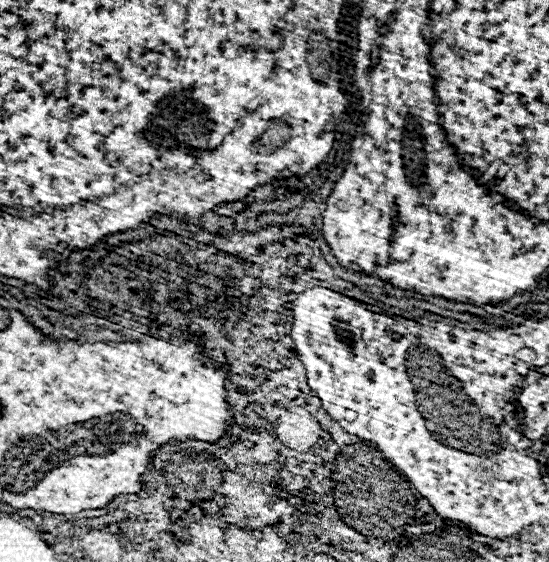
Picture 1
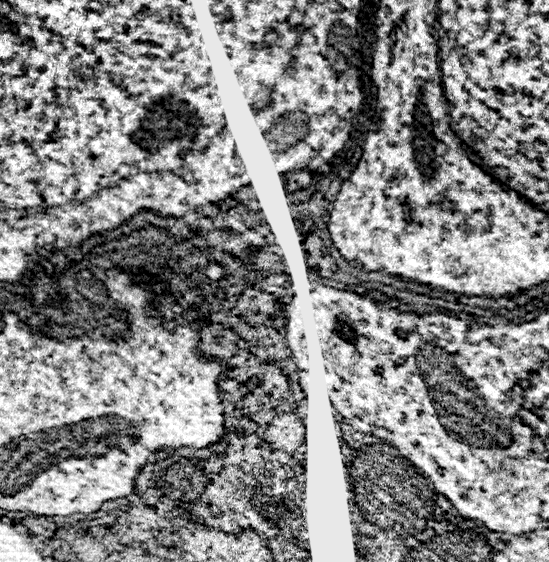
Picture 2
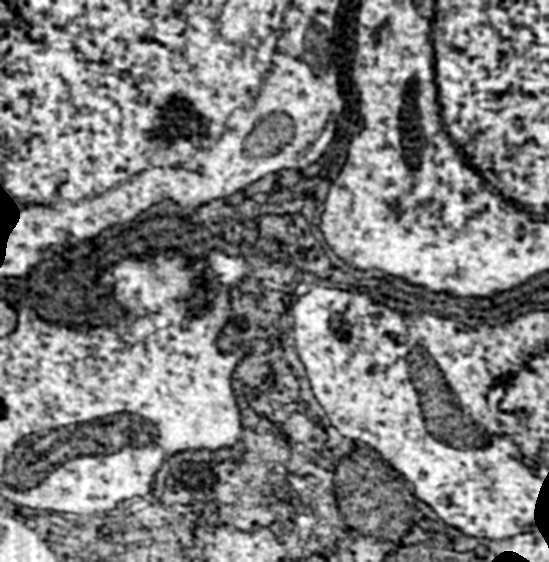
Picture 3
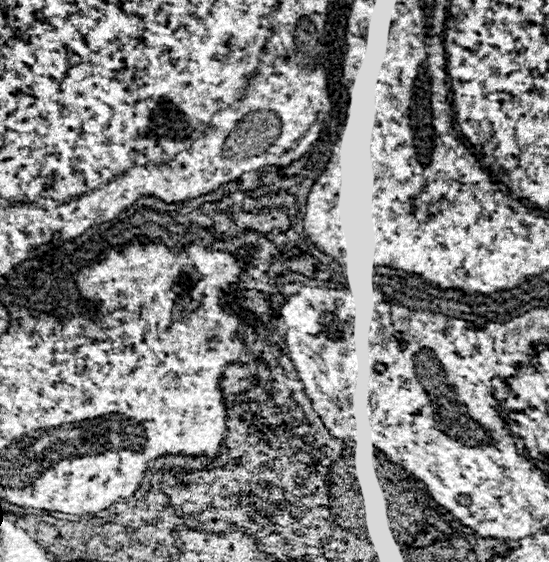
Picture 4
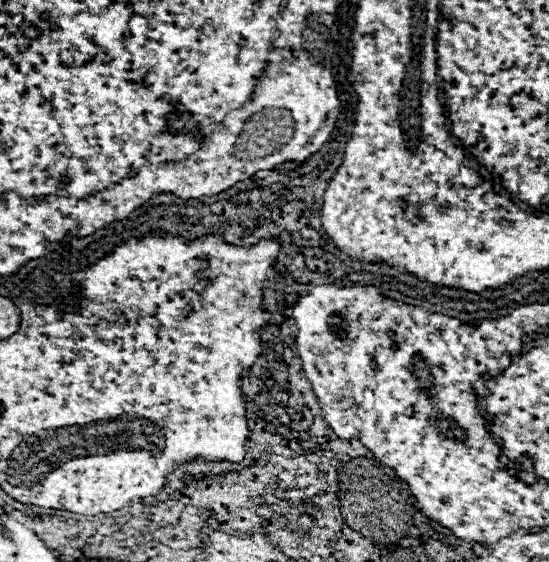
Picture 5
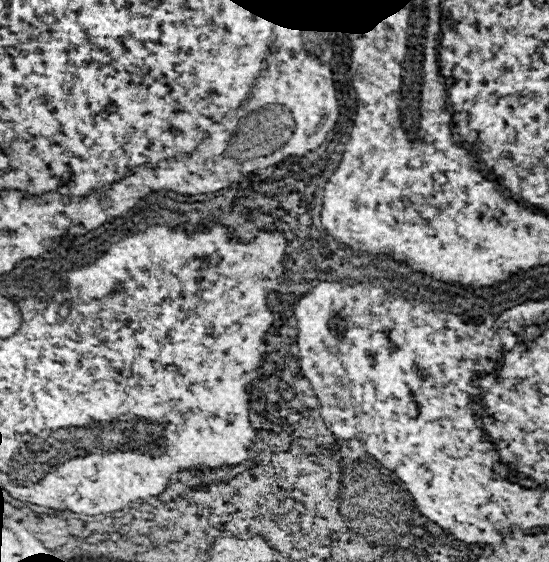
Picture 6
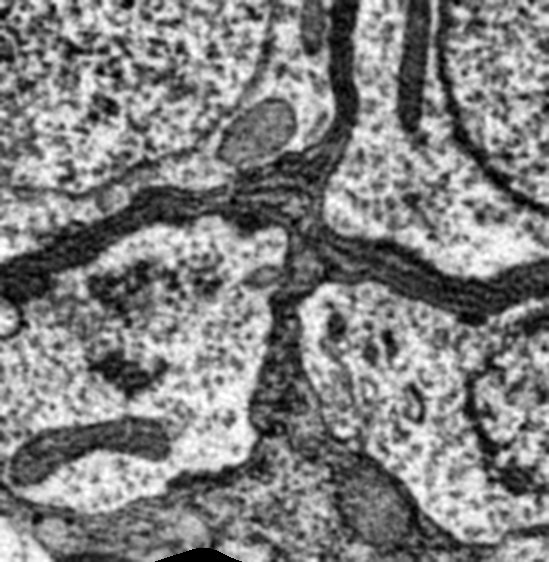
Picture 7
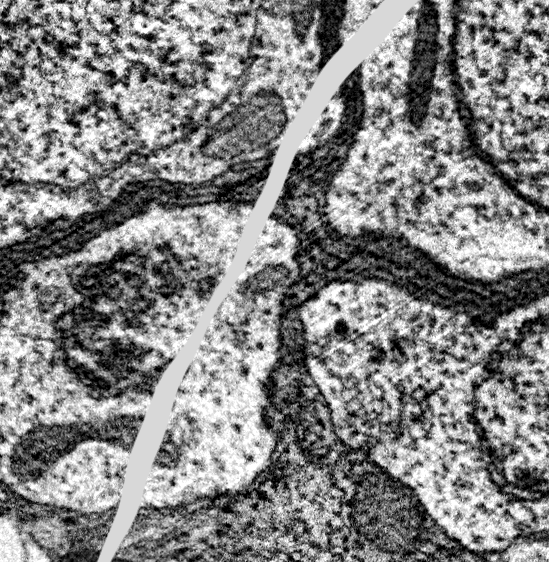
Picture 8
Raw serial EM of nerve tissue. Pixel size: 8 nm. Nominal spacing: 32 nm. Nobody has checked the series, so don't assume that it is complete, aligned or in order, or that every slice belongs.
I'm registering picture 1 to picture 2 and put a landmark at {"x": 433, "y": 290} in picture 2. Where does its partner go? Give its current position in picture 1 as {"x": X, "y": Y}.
{"x": 422, "y": 293}

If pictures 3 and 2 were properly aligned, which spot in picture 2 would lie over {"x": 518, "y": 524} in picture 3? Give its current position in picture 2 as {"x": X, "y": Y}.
{"x": 536, "y": 520}

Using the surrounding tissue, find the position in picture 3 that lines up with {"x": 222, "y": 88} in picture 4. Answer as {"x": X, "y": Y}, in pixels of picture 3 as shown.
{"x": 234, "y": 88}

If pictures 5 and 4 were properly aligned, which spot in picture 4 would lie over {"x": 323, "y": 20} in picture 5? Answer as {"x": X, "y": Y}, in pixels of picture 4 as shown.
{"x": 314, "y": 20}

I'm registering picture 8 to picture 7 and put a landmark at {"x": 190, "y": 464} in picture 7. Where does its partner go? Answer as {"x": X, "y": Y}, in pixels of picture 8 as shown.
{"x": 204, "y": 472}

